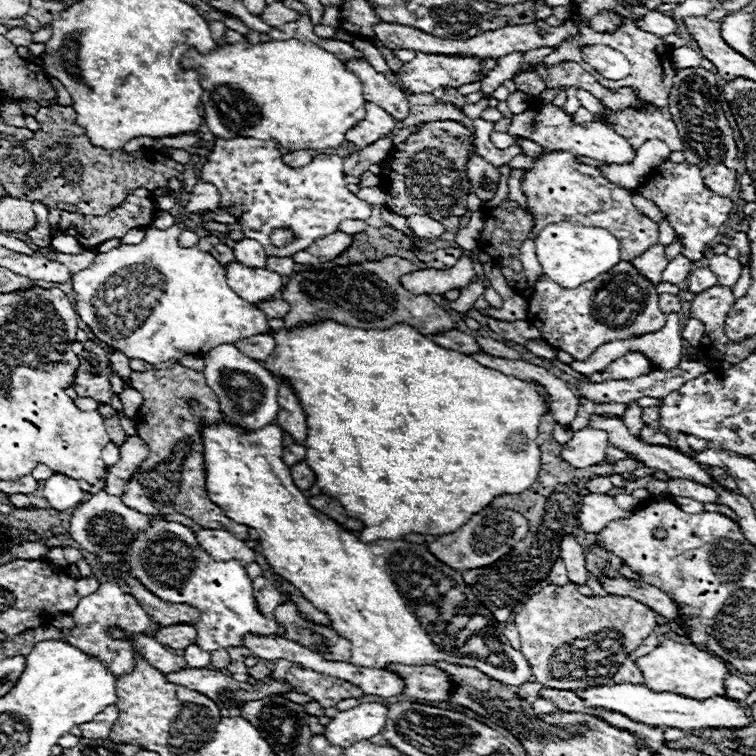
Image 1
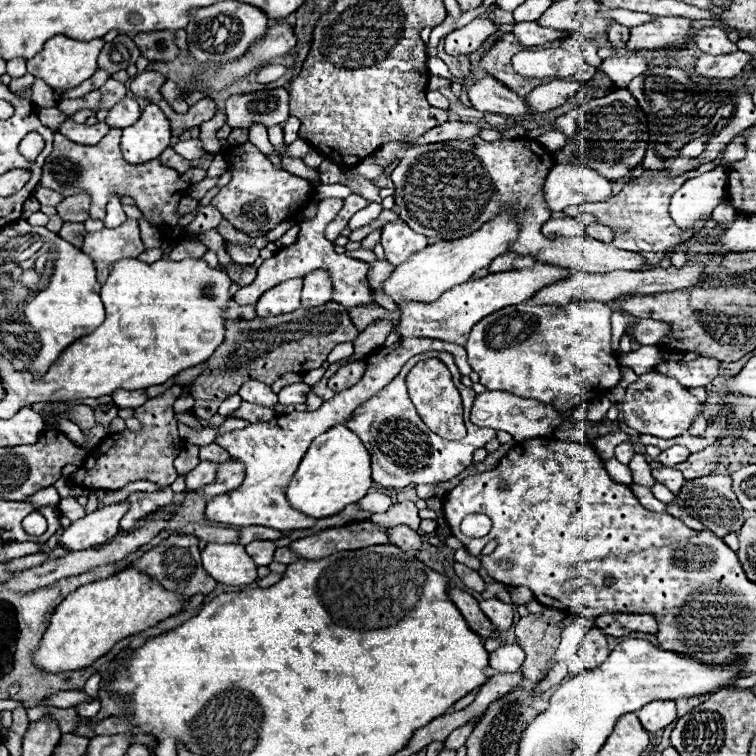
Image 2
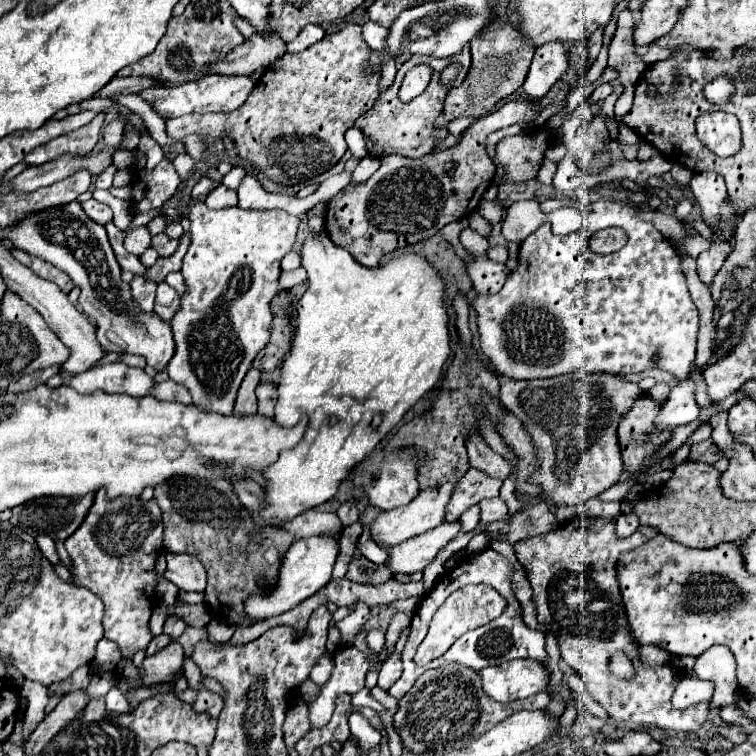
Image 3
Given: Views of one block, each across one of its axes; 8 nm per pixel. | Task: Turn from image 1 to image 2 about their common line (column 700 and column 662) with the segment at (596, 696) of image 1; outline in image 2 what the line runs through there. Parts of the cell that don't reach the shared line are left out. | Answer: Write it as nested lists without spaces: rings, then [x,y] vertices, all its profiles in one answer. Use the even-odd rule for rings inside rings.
[[[654,700],[642,706],[636,714],[648,732],[658,732],[676,720],[676,704],[674,700]]]

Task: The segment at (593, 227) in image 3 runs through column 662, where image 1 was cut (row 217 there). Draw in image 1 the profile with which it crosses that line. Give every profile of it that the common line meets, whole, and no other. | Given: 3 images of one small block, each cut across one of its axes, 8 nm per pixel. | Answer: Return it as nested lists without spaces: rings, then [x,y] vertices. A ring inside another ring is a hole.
[[[232,138],[214,140],[200,180],[218,188],[222,202],[220,208],[230,212],[244,228],[244,236],[260,242],[268,256],[292,256],[308,248],[314,240],[334,234],[342,220],[368,220],[370,204],[348,192],[344,182],[344,158],[338,154],[318,154],[302,168],[288,168],[282,162],[278,144],[272,140]],[[274,228],[294,232],[294,242],[278,248],[272,246],[270,234]]]

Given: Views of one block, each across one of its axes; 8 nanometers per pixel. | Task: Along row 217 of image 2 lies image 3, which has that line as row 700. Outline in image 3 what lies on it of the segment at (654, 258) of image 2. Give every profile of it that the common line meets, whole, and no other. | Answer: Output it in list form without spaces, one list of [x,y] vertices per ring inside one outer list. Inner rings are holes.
[[[578,516],[570,522],[556,526],[552,532],[520,540],[518,544],[514,544],[514,550],[518,562],[528,572],[528,580],[534,590],[538,622],[544,624],[546,630],[558,640],[564,662],[568,662],[580,674],[580,678],[588,686],[590,696],[606,708],[612,720],[632,724],[656,724],[658,728],[674,732],[696,732],[707,720],[710,704],[700,702],[686,710],[676,709],[670,704],[670,696],[682,680],[682,672],[668,664],[664,670],[656,670],[640,660],[640,646],[634,644],[634,636],[630,636],[626,610],[622,608],[622,592],[618,588],[616,574],[618,554],[642,546],[656,534],[656,528],[638,526],[632,536],[619,538],[614,520]],[[616,650],[624,650],[636,662],[636,676],[632,680],[620,680],[612,676],[612,672],[606,668],[608,658]]]

